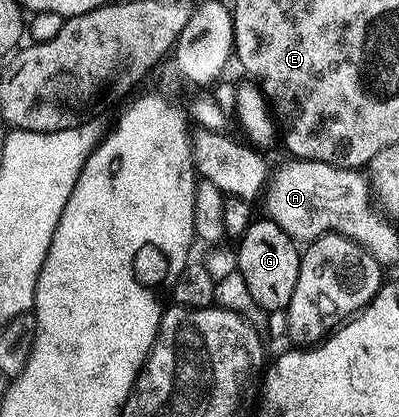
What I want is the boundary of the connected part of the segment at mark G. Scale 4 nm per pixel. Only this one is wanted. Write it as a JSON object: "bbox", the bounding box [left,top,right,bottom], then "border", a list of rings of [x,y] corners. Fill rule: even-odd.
{"bbox":[237,218,302,314],"border":[[[269,218],[255,219],[246,227],[246,233],[237,241],[238,273],[243,276],[247,286],[247,292],[255,305],[259,304],[266,314],[272,312],[285,312],[292,302],[292,290],[294,279],[300,274],[300,262],[302,261],[299,247],[290,239],[290,236],[279,224]]]}

